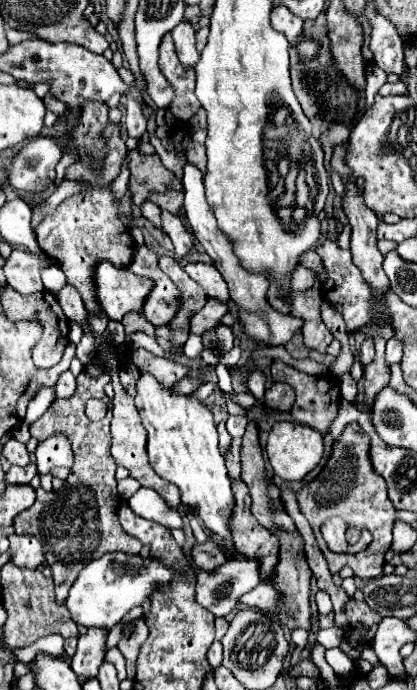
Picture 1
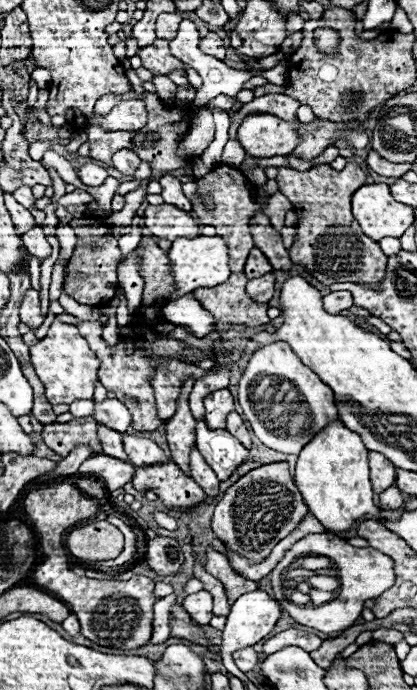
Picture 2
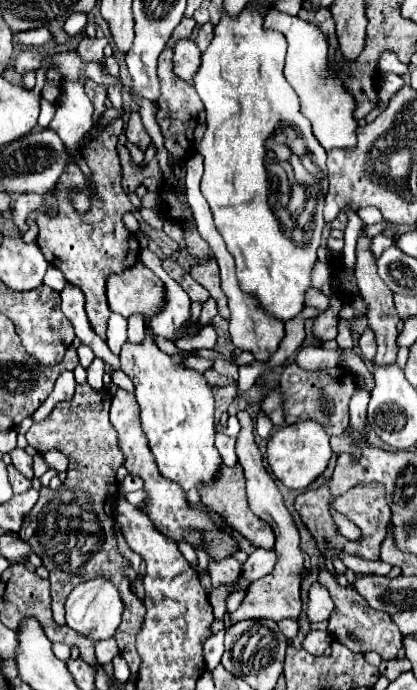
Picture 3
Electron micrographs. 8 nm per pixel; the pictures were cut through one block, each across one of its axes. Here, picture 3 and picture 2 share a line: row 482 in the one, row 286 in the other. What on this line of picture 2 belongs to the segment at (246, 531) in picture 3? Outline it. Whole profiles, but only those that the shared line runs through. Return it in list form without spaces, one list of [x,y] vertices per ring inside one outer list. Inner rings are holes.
[[[244,272],[230,274],[230,278],[216,288],[198,288],[196,298],[216,318],[216,326],[228,330],[232,324],[246,324],[250,328],[268,324],[268,304],[256,304],[246,294],[248,278]]]

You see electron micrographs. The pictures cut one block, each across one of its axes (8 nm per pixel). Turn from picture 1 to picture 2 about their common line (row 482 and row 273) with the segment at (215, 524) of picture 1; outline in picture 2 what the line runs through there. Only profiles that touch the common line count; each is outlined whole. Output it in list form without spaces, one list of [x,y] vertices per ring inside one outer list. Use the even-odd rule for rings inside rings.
[[[196,236],[196,238],[178,238],[172,242],[172,248],[168,252],[172,276],[176,284],[176,292],[172,294],[172,300],[194,292],[196,288],[204,286],[218,286],[228,280],[230,268],[228,268],[228,244],[220,236]]]

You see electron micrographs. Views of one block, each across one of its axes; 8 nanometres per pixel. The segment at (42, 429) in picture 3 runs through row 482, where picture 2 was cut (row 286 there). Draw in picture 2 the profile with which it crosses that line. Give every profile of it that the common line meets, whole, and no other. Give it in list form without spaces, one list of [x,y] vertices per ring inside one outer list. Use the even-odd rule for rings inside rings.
[[[112,234],[80,236],[78,244],[74,248],[74,254],[68,260],[68,266],[66,266],[66,272],[64,272],[64,292],[68,296],[72,296],[78,304],[104,306],[116,294],[116,268],[118,268],[118,262],[120,262],[120,248],[118,248],[118,242]],[[90,238],[94,238],[94,244],[98,246],[96,250],[90,248]]]

